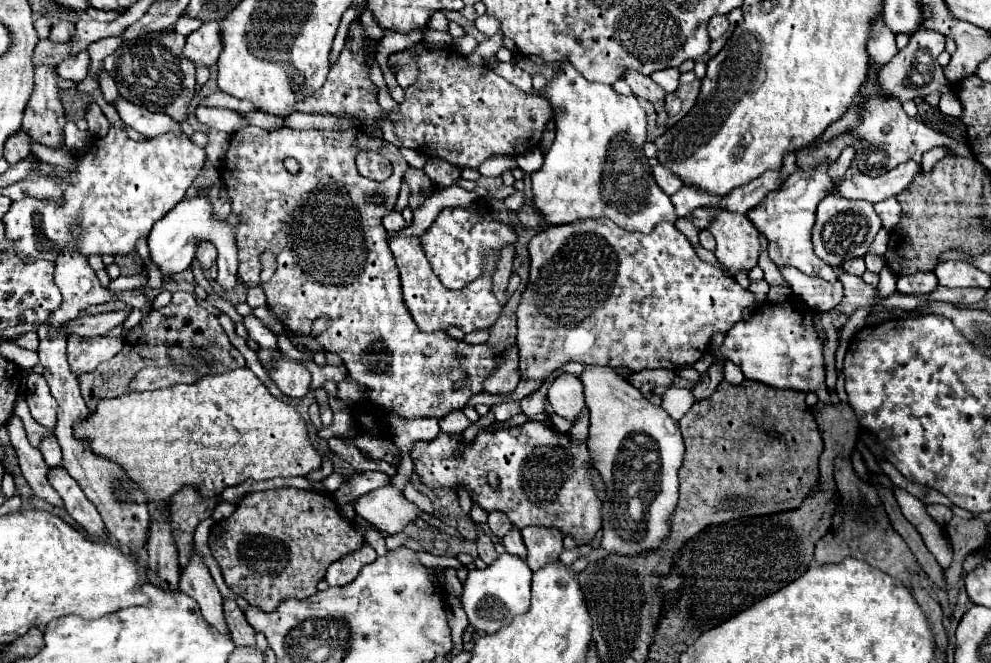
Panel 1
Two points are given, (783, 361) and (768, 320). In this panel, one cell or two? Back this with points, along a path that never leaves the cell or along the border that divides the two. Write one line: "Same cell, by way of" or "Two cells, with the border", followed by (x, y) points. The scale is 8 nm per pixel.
Same cell, by way of (775, 358), (758, 338)

